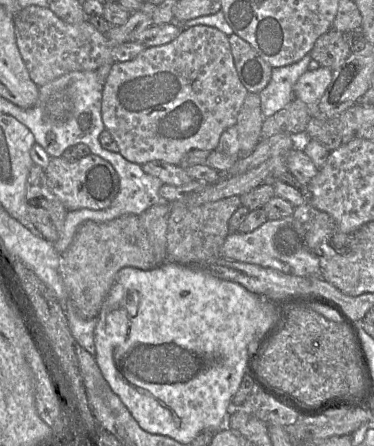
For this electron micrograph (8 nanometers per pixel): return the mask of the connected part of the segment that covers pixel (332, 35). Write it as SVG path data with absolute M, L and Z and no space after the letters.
M333 28L322 34L310 51L312 59L317 61L320 67L332 70L343 64L351 53L346 34Z

